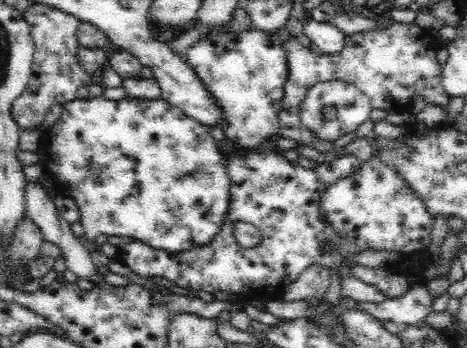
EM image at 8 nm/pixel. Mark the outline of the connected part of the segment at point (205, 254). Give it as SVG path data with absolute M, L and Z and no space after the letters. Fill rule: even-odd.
M272 135L250 150L221 151L224 170L230 180L230 207L220 235L216 235L214 241L198 249L170 254L134 240L118 248L117 260L140 277L164 278L192 292L241 294L258 306L281 299L286 287L311 265L336 270L341 287L344 279L353 277L350 271L360 265L347 259L366 250L350 243L343 231L336 231L325 220L321 197L329 185L356 173L362 162L354 155L346 154L330 162L319 163L313 169L304 168L287 160L282 154L285 149L278 147L276 140L277 136ZM238 221L257 227L262 241L250 249L240 247L234 239L234 225ZM324 241L336 242L339 249L332 255L325 255Z

